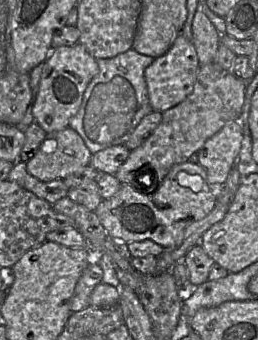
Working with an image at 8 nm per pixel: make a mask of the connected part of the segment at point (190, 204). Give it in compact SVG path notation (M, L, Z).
M185 162L174 165L156 190L145 191L144 187L122 184L119 191L109 199L102 199L94 210L101 224L119 242L152 240L164 250L178 247L187 227L207 216L214 208L216 189L208 180L206 171L199 163Z

